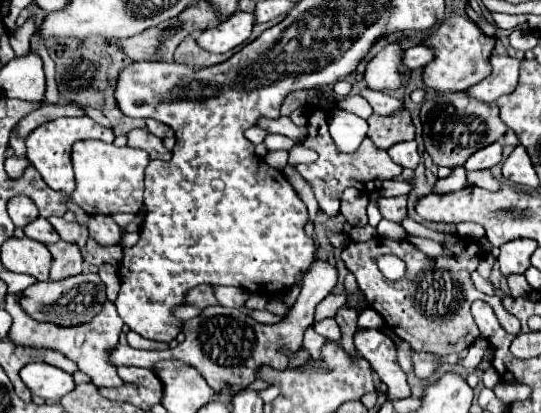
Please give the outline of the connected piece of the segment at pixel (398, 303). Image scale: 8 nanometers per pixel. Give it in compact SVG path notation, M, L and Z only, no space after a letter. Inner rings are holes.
M382 237L373 238L366 243L350 242L342 250L342 260L346 268L354 274L370 308L374 308L386 320L386 324L396 336L410 342L414 350L432 352L432 354L452 354L452 352L458 354L480 336L478 326L470 314L470 304L474 300L488 302L494 308L506 332L512 332L512 334L520 332L520 322L502 308L502 302L498 296L488 296L472 286L470 272L476 270L480 258L482 258L482 252L476 248L476 244L464 238L456 246L444 248L444 256L440 256L438 260L432 260L426 254L422 254L408 240L396 242L396 240ZM387 253L394 254L406 262L408 272L404 280L390 282L378 270L376 258Z

